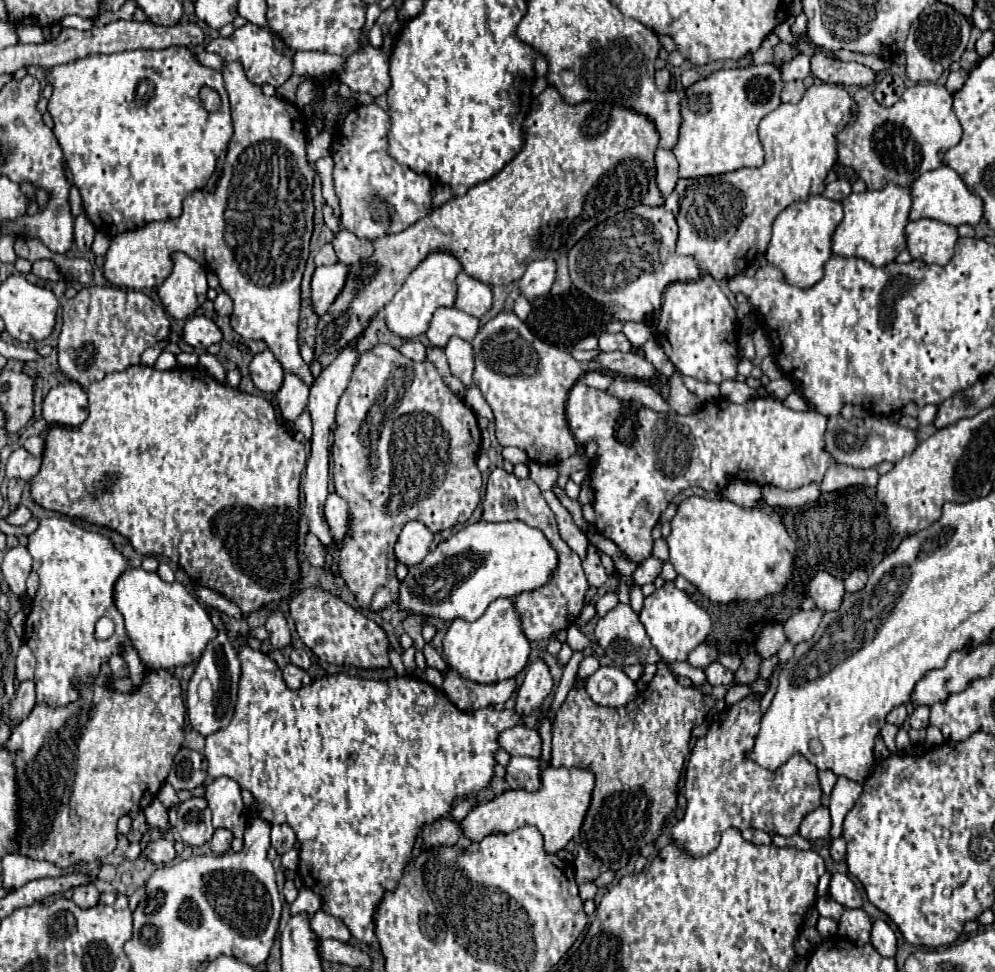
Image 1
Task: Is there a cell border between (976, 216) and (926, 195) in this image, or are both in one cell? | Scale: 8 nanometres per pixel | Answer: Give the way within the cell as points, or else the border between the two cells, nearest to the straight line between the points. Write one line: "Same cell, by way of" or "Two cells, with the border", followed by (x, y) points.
Same cell, by way of (936, 211)

